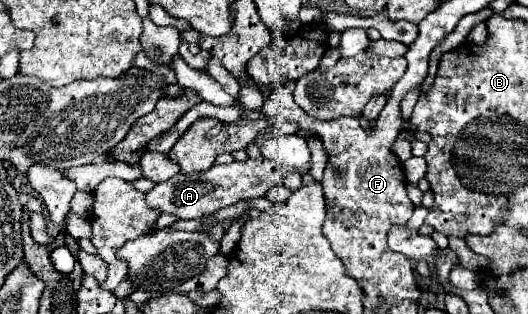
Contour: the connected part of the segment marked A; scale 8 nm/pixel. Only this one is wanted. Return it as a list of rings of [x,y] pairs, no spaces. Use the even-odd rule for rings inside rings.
[[[264,157],[234,161],[230,165],[212,165],[210,169],[206,169],[202,173],[190,173],[190,175],[178,173],[178,175],[174,175],[174,179],[158,183],[152,191],[146,193],[146,201],[150,207],[160,209],[162,213],[172,213],[172,215],[178,215],[180,219],[200,219],[226,205],[234,205],[240,199],[264,197],[268,189],[272,189],[274,185],[282,185],[286,173],[290,173],[290,171],[304,175],[310,171],[310,165],[306,165],[306,167],[284,165],[282,167]]]

